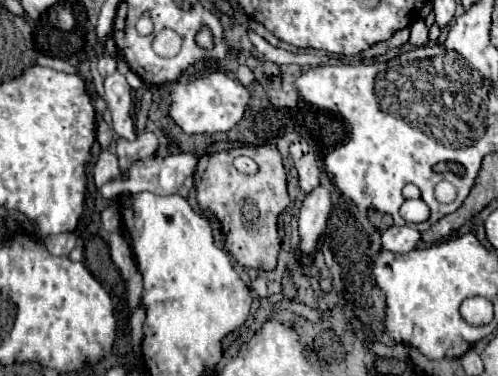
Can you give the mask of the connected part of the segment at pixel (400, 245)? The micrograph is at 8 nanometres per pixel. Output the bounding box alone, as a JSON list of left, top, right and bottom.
[382,225,420,253]

